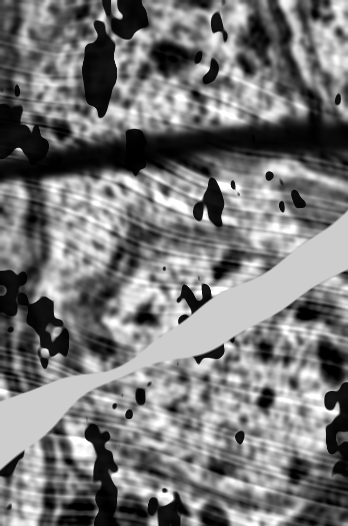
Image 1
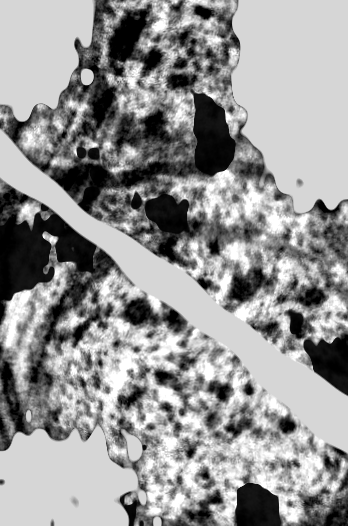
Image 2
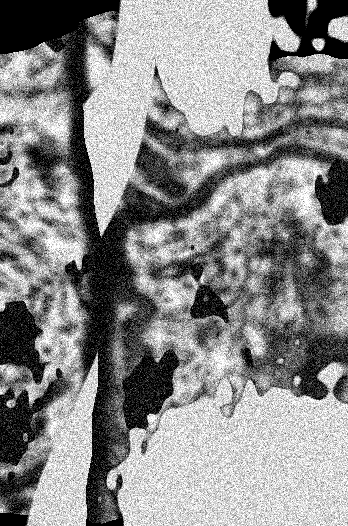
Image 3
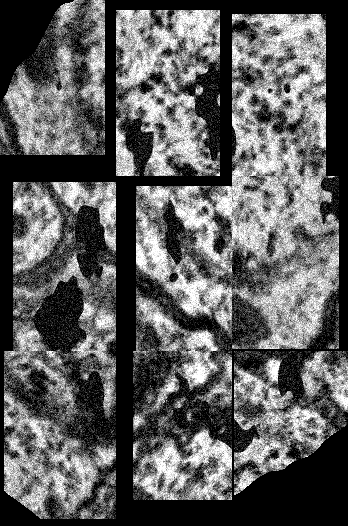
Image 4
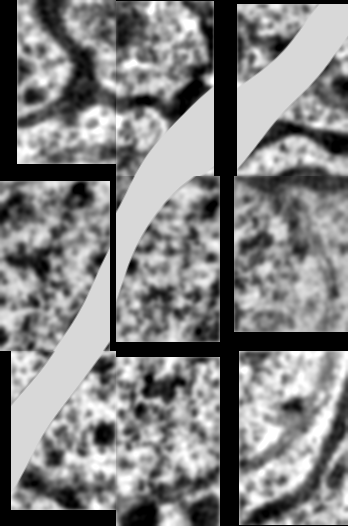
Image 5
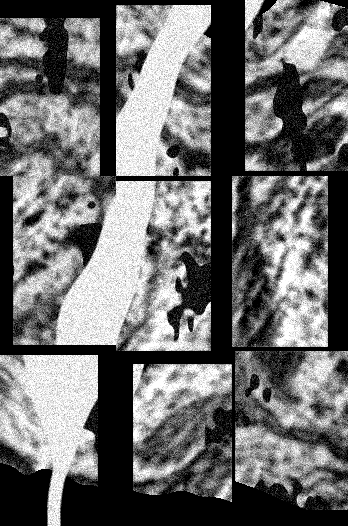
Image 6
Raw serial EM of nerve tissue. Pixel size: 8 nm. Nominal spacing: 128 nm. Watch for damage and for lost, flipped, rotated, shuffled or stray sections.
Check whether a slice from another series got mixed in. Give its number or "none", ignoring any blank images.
none

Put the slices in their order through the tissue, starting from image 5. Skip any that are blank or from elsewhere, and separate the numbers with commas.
5, 4, 2, 1, 6, 3

